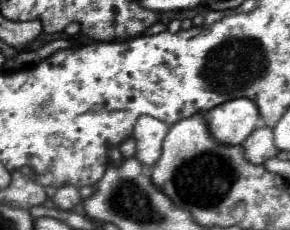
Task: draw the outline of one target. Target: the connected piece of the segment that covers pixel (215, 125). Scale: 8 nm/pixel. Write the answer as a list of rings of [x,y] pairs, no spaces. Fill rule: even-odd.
[[[232,99],[208,111],[206,121],[210,135],[218,143],[242,145],[242,141],[258,127],[260,113],[250,99]]]

